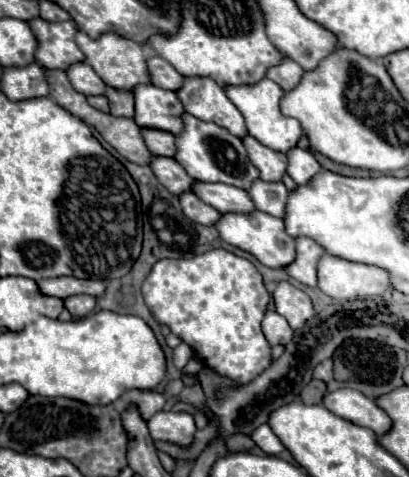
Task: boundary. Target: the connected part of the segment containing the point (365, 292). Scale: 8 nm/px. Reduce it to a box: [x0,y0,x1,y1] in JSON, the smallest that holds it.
[319,254,391,300]

